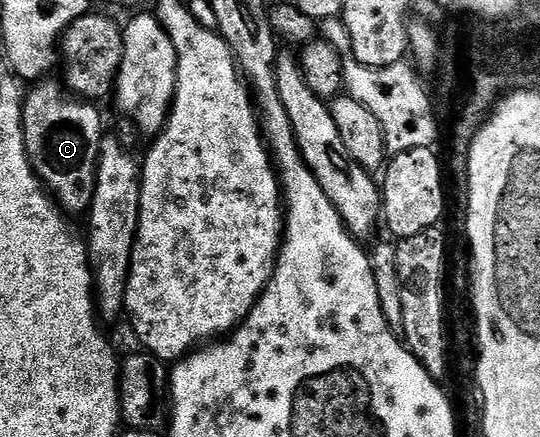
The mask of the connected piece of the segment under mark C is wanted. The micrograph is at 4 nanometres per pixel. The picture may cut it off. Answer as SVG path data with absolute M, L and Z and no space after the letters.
M40 79L31 93L23 96L23 137L25 150L35 175L43 182L43 187L53 197L64 213L86 213L94 194L95 172L98 170L99 148L105 135L103 116L95 109L94 103L76 98L58 79Z

